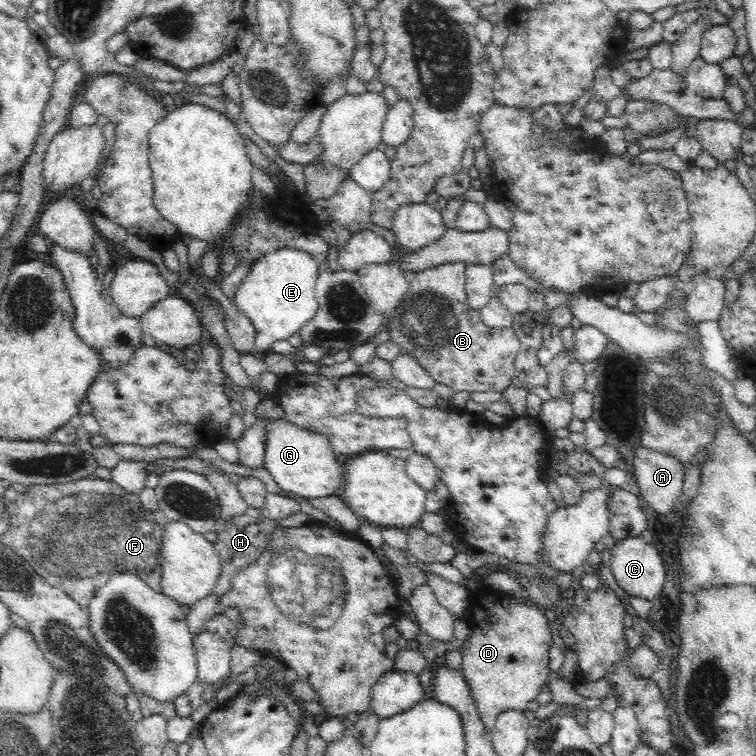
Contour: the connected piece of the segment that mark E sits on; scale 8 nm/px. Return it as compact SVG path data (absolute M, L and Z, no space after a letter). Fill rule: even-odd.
M290 247L277 248L251 264L250 272L233 294L233 301L255 329L254 355L262 357L274 342L288 340L314 318L318 310L315 296L315 284L320 273L318 266L318 261L310 253Z

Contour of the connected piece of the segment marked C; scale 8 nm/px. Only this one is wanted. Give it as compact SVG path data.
M628 537L616 542L611 548L611 564L609 570L618 583L618 587L626 593L627 597L644 598L651 603L656 601L662 592L666 571L660 554L654 544L650 544L638 537Z

